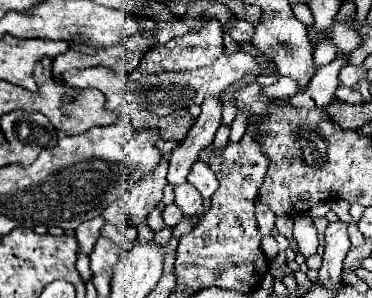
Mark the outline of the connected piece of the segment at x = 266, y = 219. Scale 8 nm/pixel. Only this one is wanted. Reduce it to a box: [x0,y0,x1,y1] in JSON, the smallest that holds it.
[256,201,276,235]

